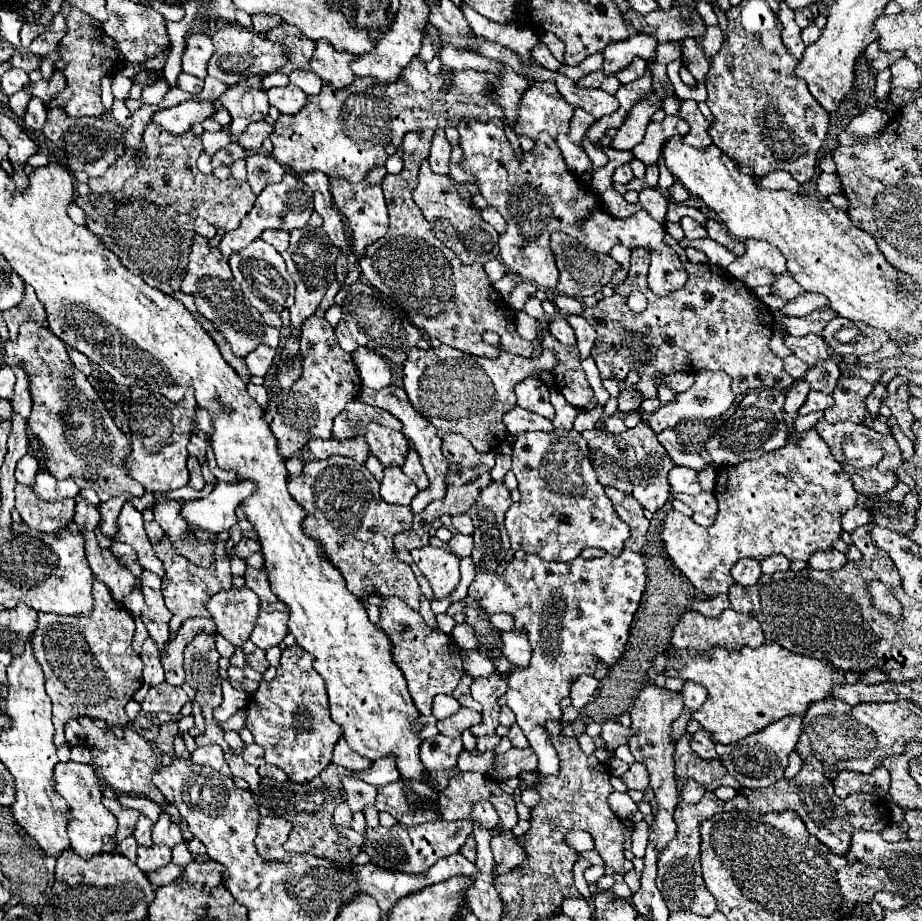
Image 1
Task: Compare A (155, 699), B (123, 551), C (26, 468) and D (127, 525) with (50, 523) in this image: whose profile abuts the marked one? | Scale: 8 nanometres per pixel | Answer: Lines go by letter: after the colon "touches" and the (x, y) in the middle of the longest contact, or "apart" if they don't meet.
A: apart
B: apart
C: touches (24, 484)
D: apart

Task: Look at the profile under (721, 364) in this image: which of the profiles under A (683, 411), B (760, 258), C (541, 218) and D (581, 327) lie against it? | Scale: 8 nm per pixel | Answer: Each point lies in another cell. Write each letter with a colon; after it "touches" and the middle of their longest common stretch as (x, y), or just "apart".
A: touches (721, 371)
B: touches (733, 275)
C: touches (681, 263)
D: touches (592, 328)

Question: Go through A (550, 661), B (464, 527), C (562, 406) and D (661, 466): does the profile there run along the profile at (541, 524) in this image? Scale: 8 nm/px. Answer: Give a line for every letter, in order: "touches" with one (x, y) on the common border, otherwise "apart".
A: touches (552, 560)
B: apart
C: touches (564, 429)
D: touches (590, 460)

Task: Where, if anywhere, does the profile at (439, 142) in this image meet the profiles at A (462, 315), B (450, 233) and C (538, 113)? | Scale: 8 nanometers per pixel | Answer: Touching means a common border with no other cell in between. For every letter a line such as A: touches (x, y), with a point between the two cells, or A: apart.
A: touches (431, 144)
B: touches (434, 171)
C: apart

